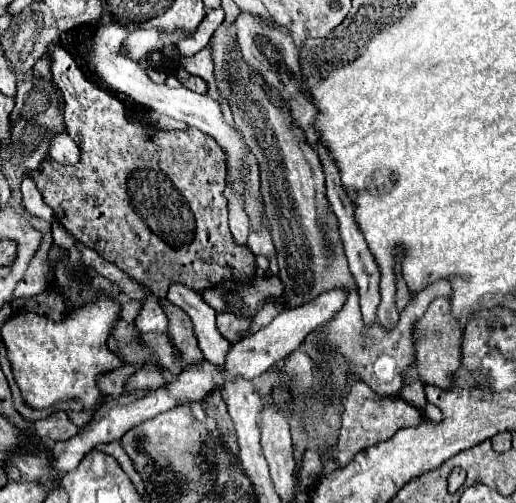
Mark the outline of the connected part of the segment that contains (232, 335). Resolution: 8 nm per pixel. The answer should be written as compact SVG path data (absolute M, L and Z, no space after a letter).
M233 312L218 313L216 324L219 332L229 340L229 342L239 342L243 336L247 336L251 328L249 318L239 318Z

